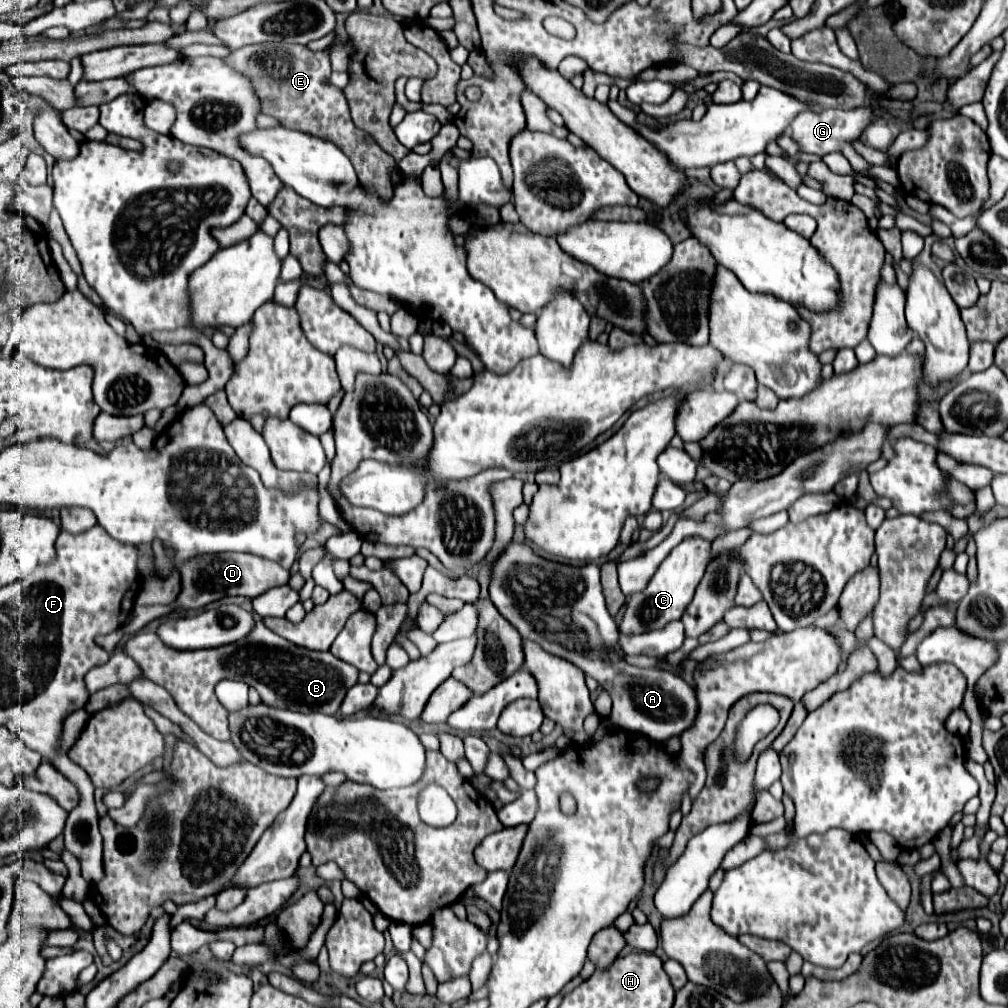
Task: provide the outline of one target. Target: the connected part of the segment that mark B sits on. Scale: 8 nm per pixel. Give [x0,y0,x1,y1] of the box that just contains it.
[123,615,359,741]

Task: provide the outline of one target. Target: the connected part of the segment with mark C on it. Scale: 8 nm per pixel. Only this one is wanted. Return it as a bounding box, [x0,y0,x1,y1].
[619,537,711,637]

